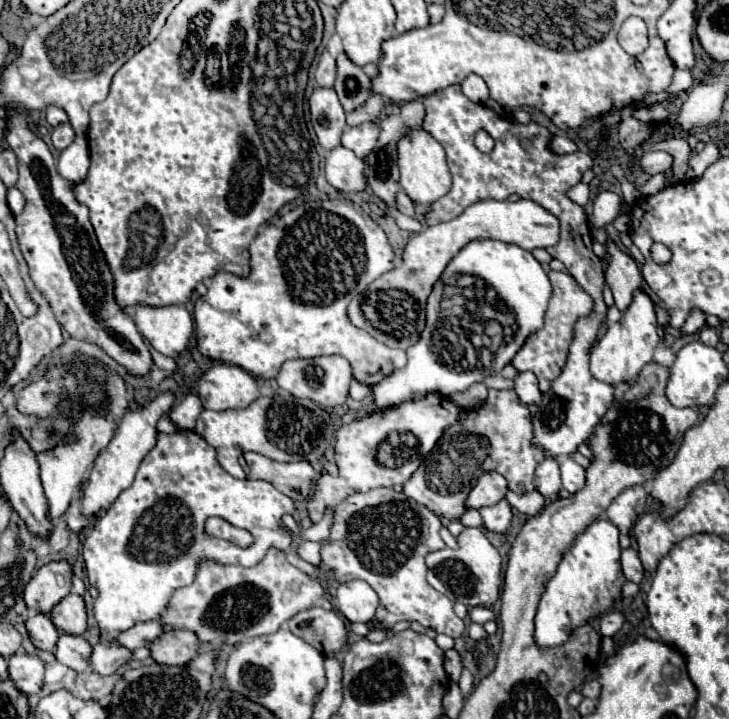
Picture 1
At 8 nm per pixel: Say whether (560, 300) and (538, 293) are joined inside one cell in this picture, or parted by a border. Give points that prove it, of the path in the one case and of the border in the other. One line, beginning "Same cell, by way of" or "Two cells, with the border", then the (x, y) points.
Two cells, with the border (510, 364), (517, 351), (527, 340), (527, 337), (531, 333), (543, 328), (544, 316), (552, 295), (552, 285), (546, 273)

